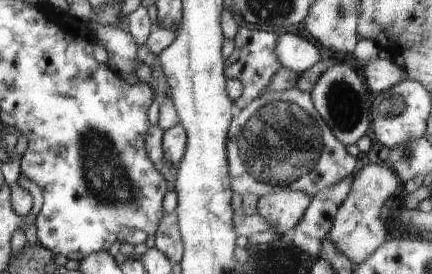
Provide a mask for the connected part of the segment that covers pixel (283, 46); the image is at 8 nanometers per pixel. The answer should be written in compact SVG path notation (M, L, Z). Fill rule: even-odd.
M287 31L278 32L273 51L282 67L300 74L320 61L318 49L312 42Z

